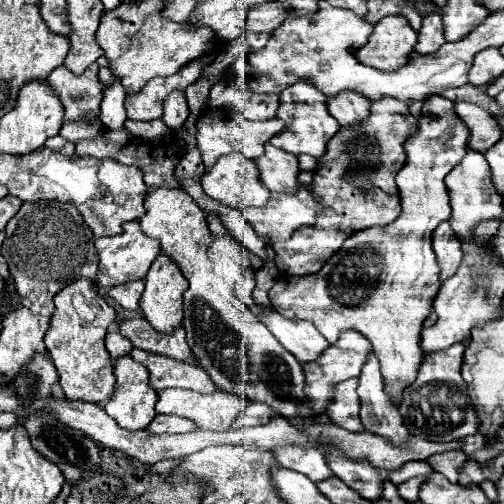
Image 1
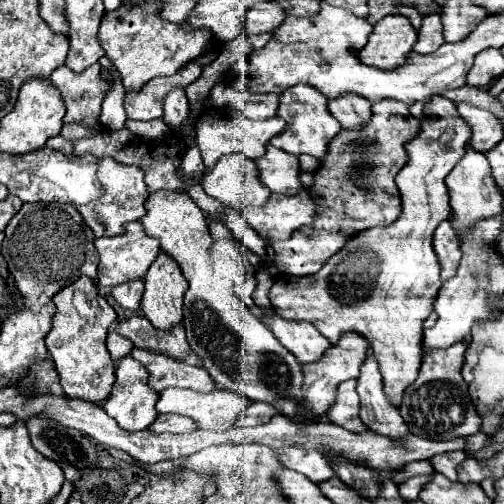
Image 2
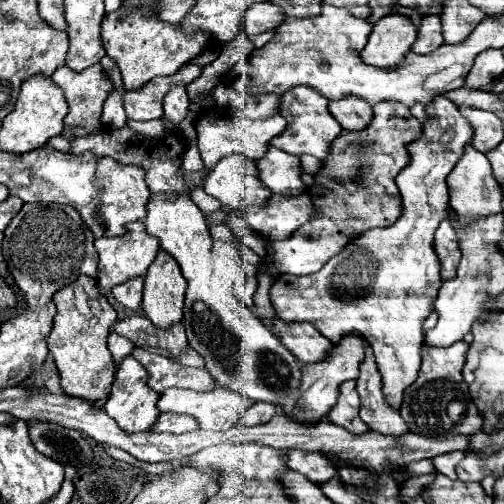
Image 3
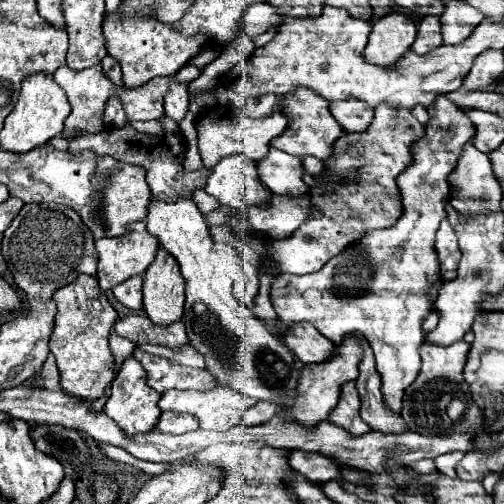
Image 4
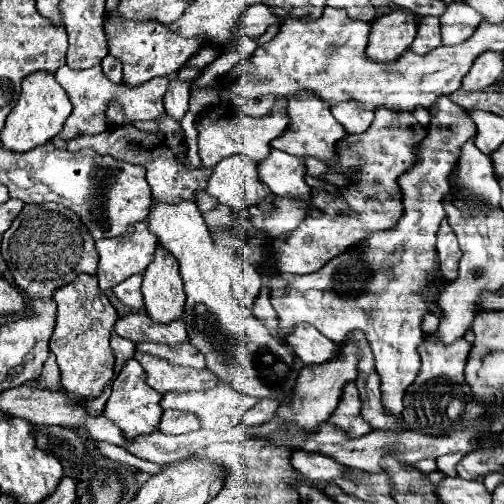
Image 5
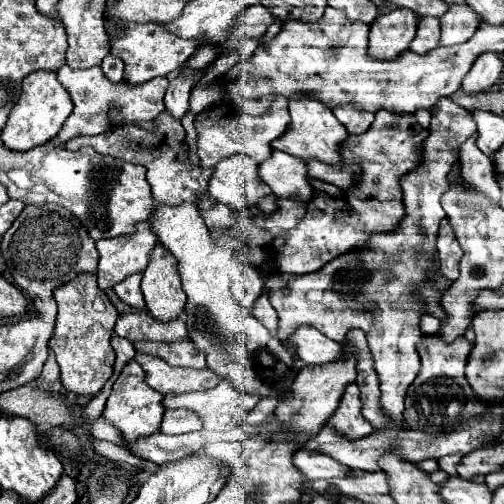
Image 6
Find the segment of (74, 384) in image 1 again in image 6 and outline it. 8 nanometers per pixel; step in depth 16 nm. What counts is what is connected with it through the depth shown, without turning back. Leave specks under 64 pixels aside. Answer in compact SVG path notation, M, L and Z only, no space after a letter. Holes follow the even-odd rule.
M80 274L62 288L56 288L54 300L58 302L58 316L50 338L50 350L56 354L62 372L62 386L74 396L94 398L112 376L114 352L110 348L110 336L118 312L108 296L98 288L96 274Z

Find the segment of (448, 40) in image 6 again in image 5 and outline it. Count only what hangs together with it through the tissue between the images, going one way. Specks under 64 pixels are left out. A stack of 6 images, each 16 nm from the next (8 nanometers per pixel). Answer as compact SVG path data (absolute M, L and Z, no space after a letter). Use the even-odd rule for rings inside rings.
M450 2L446 12L440 16L442 24L442 44L452 46L460 44L472 36L474 28L484 20L480 12L476 12L466 2Z

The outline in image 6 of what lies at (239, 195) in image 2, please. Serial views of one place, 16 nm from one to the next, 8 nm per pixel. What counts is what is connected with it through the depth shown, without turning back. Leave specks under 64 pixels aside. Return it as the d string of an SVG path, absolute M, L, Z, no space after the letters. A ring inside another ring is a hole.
M244 154L224 158L214 168L214 174L208 182L208 194L218 202L228 204L232 210L248 208L248 190L262 186L256 168L258 164Z

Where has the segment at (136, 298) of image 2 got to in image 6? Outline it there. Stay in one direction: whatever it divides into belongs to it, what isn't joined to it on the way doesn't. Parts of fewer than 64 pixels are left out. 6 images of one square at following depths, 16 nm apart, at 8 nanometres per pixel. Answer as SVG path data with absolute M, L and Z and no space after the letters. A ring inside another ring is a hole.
M132 274L132 276L128 276L126 280L122 280L120 284L114 286L116 296L124 304L128 304L130 308L136 308L136 310L144 308L144 296L142 296L142 290L140 290L140 282L142 282L142 274Z

